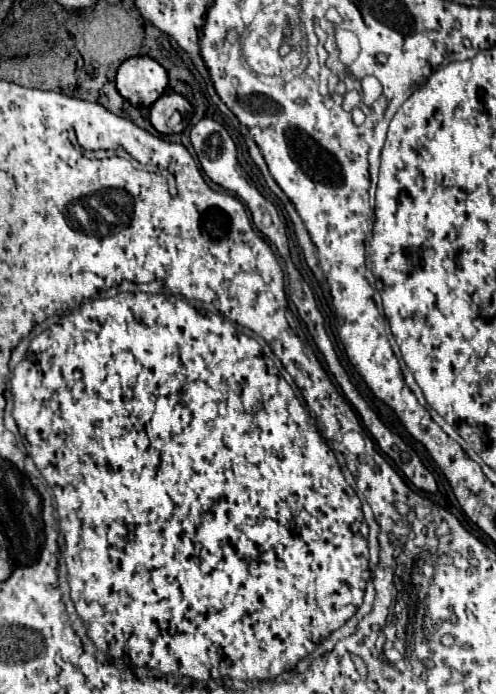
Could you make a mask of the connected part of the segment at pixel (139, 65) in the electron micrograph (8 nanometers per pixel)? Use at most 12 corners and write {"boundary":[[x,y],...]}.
{"boundary":[[151,57],[117,71],[119,93],[135,107],[153,105],[167,71]]}

